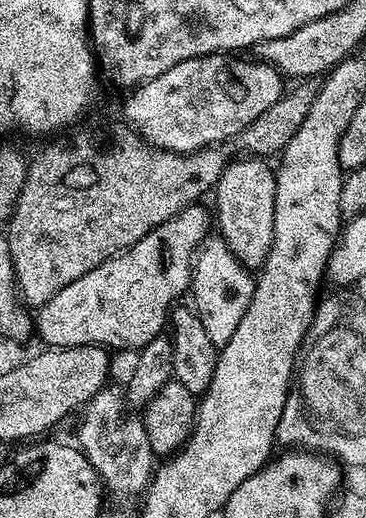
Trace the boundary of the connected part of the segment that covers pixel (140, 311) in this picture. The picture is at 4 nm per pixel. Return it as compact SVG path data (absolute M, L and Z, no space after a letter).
M195 203L184 207L172 219L160 223L140 243L131 249L125 249L112 259L100 263L88 275L80 275L76 283L68 283L64 291L56 291L48 303L41 306L36 313L36 333L42 336L42 345L56 349L80 347L81 345L100 345L107 350L134 349L140 351L152 339L163 336L168 325L168 318L176 303L181 302L182 296L187 296L190 280L194 274L194 258L198 249L206 240L212 229L212 217L206 214L205 204Z

